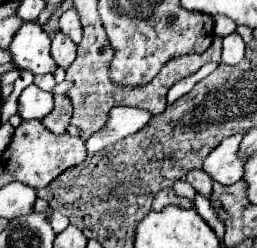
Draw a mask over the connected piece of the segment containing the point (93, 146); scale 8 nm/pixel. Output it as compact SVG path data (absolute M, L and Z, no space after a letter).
M113 108L107 126L85 142L87 154L91 156L91 154L103 150L107 144L115 144L121 138L127 138L127 136L143 130L151 118L153 118L153 114L143 108Z

